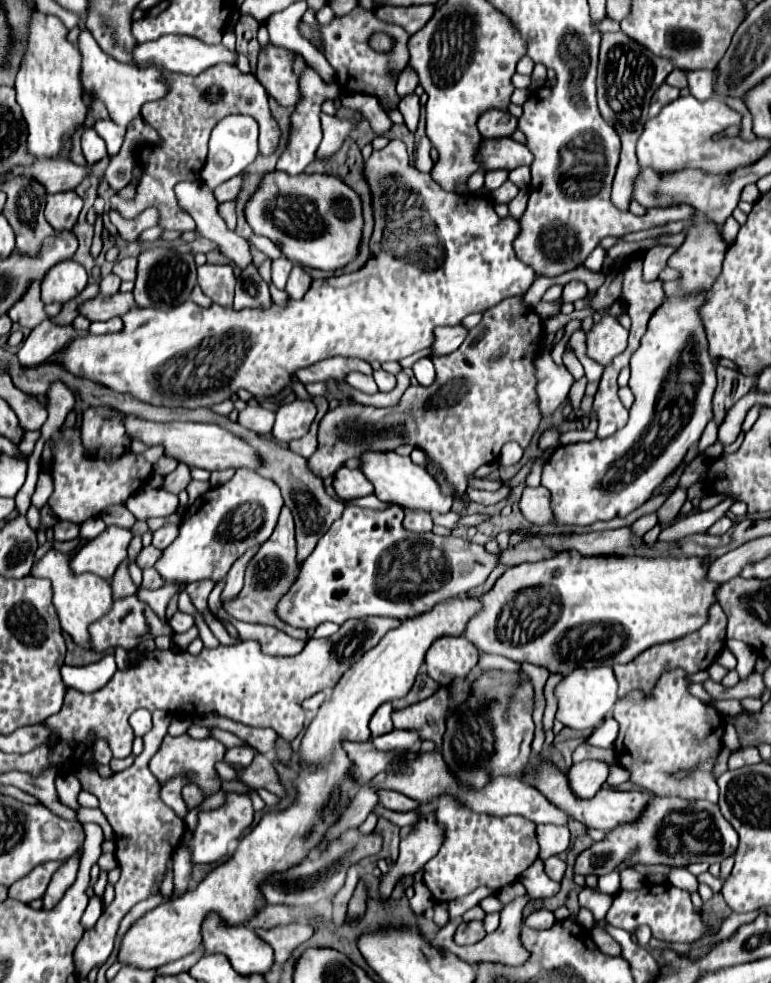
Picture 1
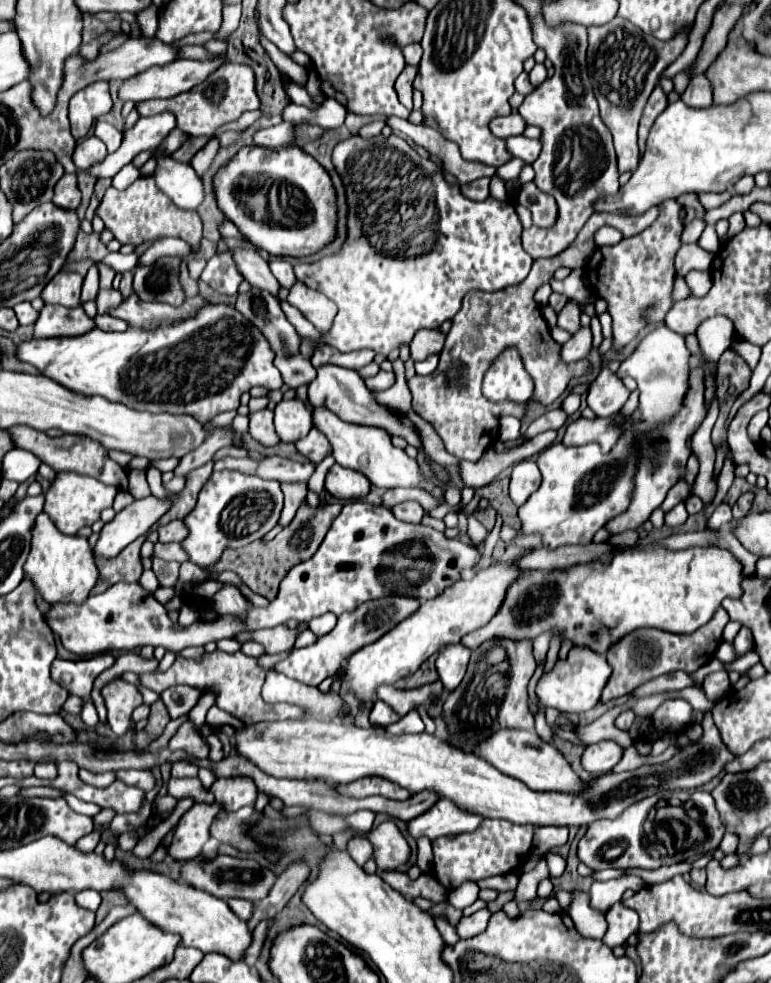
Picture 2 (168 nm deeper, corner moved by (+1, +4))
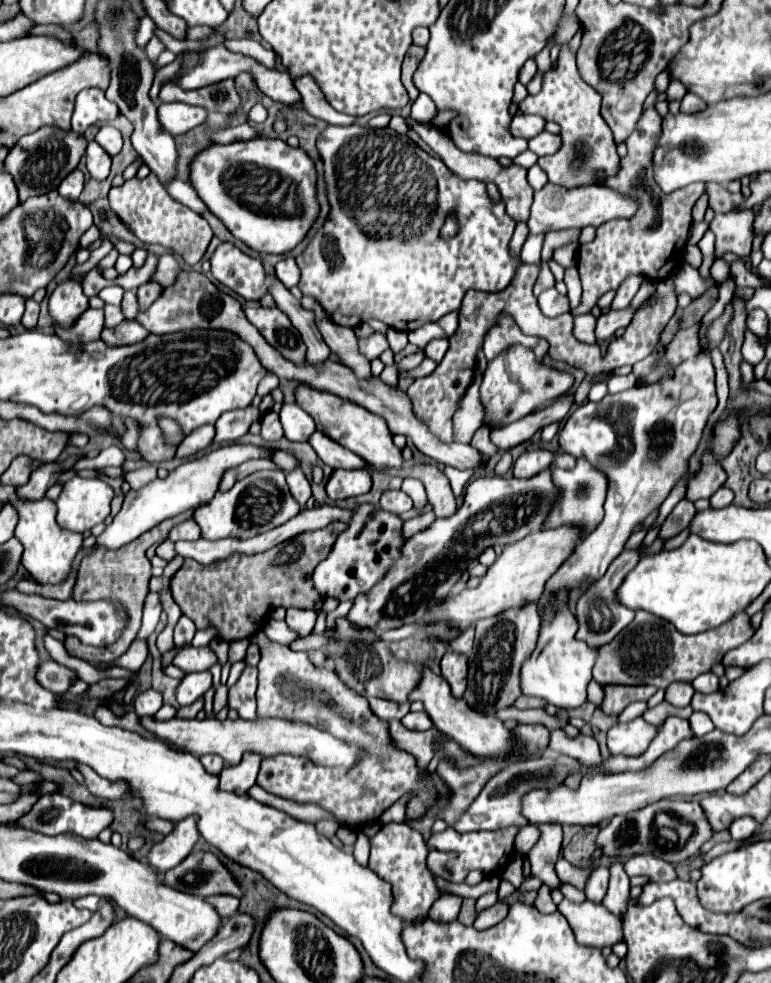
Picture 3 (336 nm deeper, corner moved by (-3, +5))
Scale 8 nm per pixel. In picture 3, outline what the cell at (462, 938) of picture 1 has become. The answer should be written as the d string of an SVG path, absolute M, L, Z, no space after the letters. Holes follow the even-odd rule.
M497 902L497 904L493 904L491 908L483 910L483 912L477 916L477 920L475 920L473 926L475 926L477 930L487 930L487 928L495 926L497 922L501 922L501 920L507 916L507 910L509 910L509 904L507 904L507 902Z

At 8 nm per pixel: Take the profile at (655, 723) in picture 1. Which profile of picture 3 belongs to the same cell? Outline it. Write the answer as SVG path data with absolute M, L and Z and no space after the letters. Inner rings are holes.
M673 682L667 686L667 702L673 706L687 706L695 694L693 686L687 682Z

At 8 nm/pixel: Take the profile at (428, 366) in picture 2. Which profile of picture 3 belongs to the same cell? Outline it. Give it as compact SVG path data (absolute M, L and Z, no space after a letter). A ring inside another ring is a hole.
M435 338L435 340L431 340L431 342L425 346L425 354L427 354L429 358L441 362L447 346L449 346L449 340L447 340L447 338Z

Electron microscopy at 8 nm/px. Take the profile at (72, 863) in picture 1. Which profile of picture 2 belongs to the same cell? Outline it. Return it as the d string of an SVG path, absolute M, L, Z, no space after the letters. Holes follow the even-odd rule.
M95 829L93 833L89 833L89 835L81 837L81 841L77 841L77 843L75 843L75 847L77 847L81 853L91 853L91 851L97 847L99 837L101 837L101 831L99 831L99 829Z

